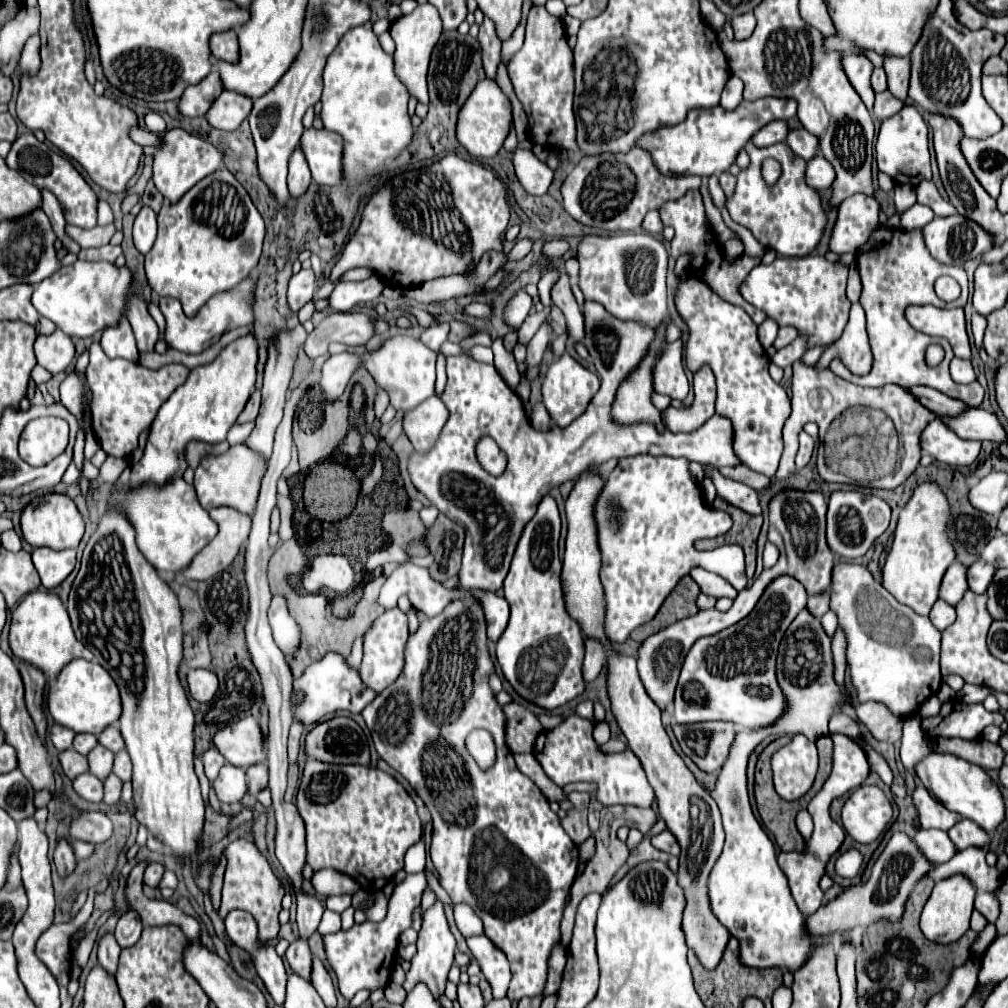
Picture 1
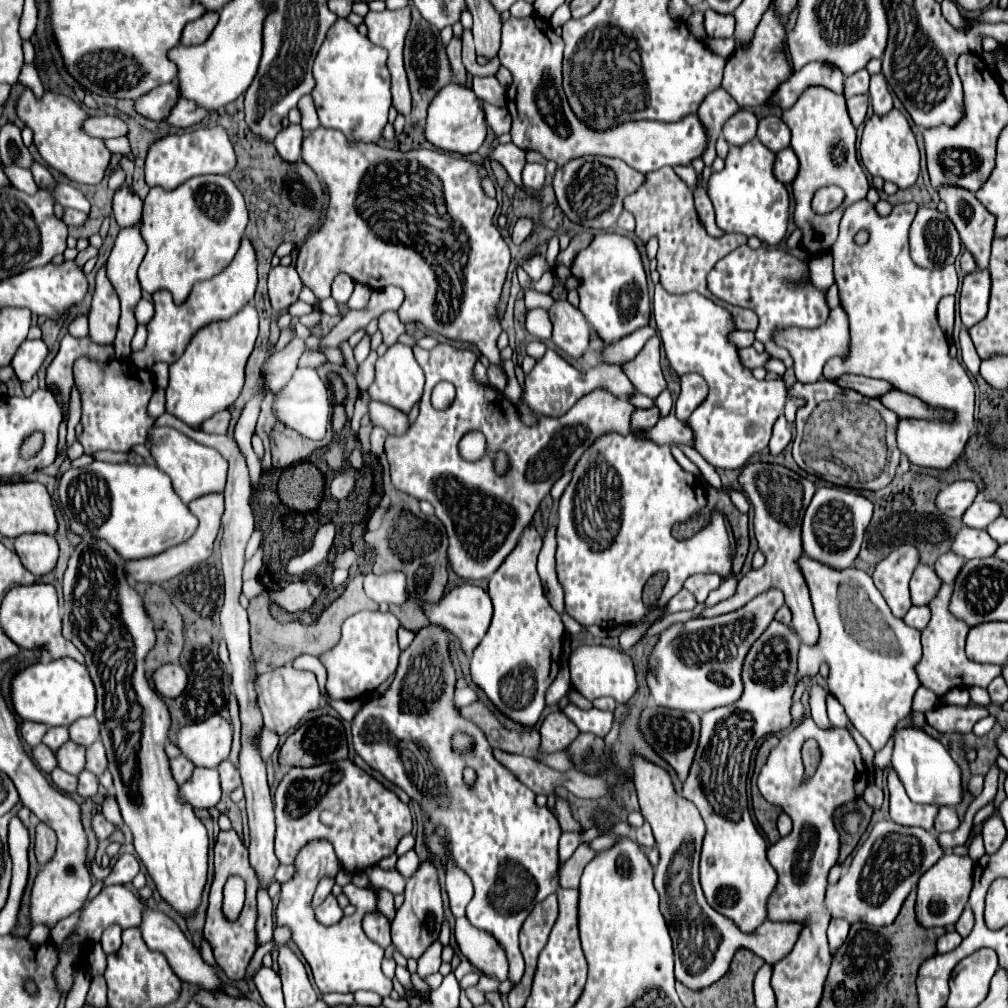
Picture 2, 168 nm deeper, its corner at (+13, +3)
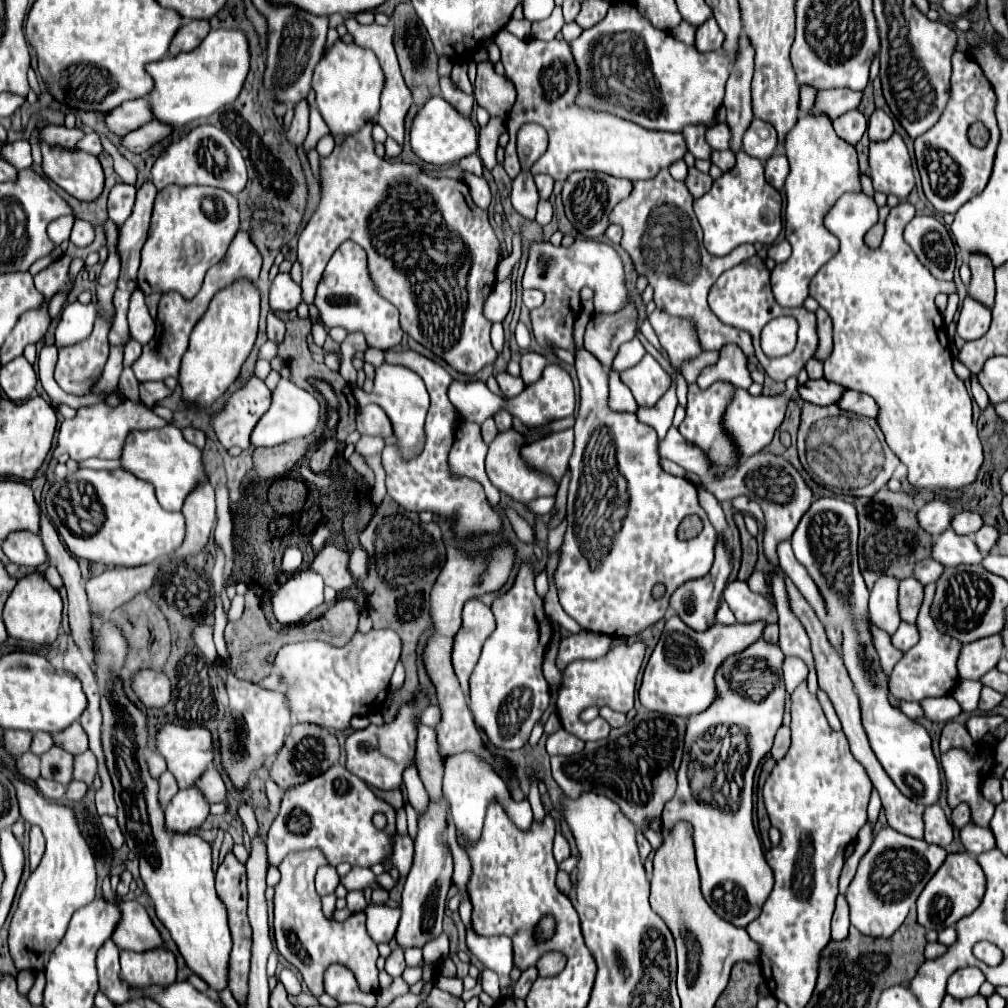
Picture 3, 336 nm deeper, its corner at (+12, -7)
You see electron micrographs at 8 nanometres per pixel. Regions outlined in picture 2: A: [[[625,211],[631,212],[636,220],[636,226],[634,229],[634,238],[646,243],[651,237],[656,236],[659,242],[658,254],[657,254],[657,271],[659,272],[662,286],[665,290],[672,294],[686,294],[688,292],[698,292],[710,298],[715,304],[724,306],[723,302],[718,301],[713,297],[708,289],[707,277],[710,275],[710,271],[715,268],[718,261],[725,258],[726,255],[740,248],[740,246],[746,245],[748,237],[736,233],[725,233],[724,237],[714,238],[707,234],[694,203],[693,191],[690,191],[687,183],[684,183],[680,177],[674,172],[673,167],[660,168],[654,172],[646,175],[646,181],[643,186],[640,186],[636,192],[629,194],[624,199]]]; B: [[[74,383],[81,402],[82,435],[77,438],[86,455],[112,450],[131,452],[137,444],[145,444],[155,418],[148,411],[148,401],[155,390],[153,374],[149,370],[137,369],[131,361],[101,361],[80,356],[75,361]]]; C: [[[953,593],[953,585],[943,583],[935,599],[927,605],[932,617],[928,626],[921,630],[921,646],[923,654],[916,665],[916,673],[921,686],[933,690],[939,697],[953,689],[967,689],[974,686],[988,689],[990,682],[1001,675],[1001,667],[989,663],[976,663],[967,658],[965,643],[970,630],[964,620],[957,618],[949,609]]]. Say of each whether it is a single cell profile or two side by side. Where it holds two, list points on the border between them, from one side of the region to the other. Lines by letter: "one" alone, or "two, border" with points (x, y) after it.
A: one
B: one
C: one

